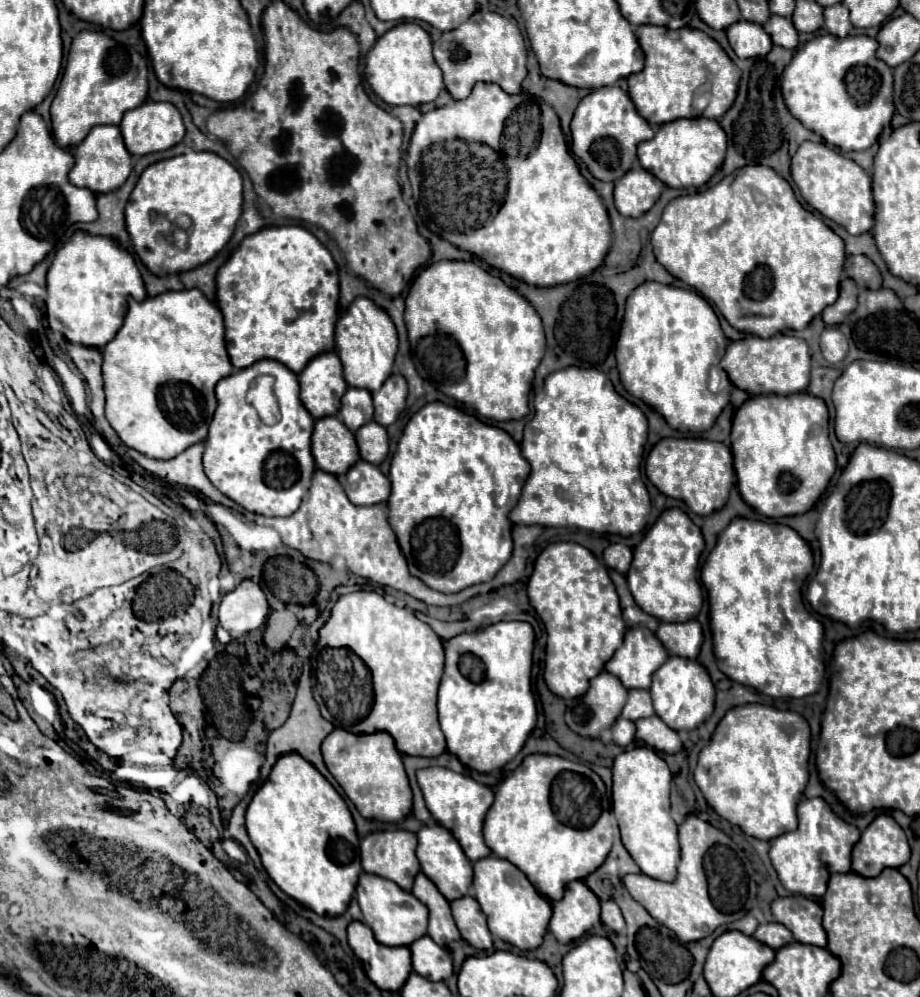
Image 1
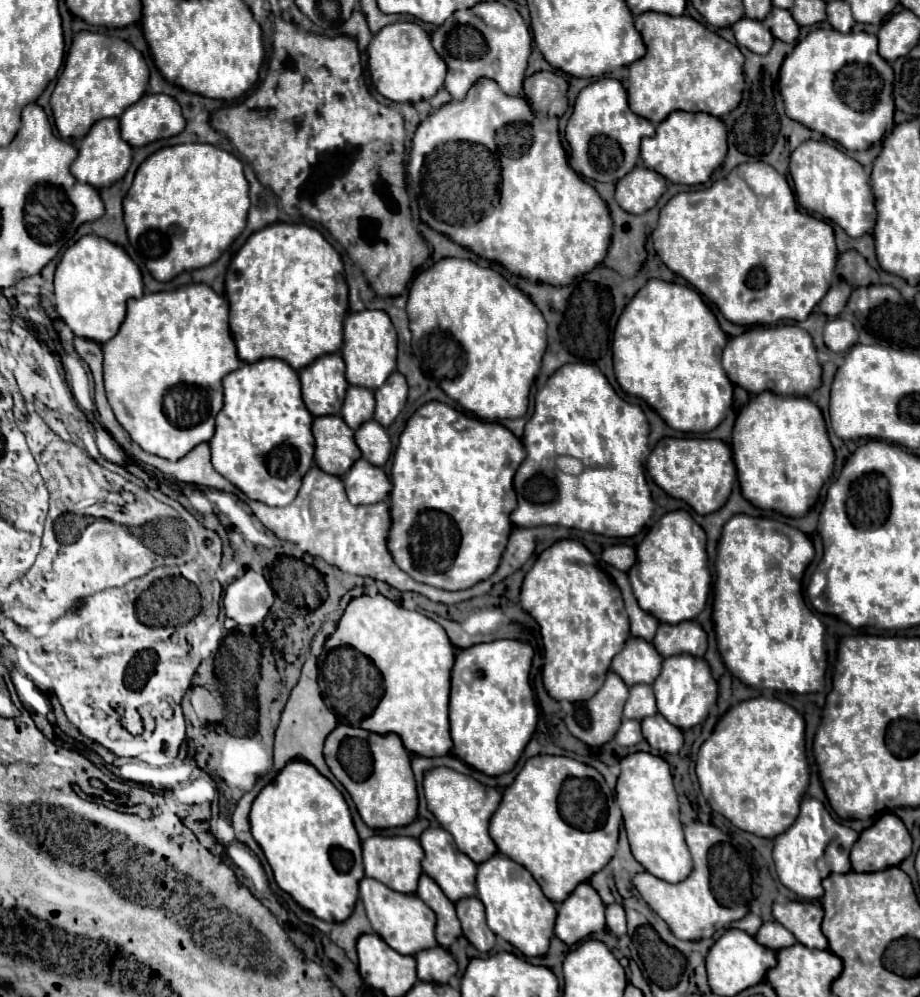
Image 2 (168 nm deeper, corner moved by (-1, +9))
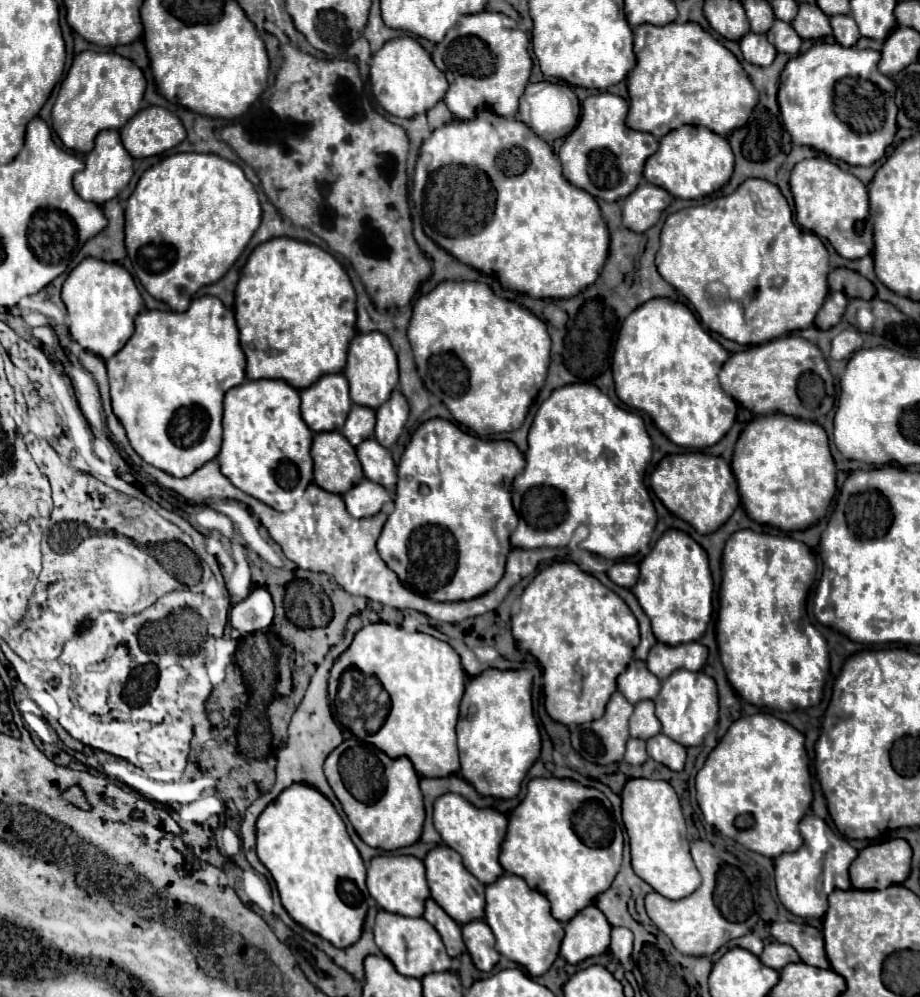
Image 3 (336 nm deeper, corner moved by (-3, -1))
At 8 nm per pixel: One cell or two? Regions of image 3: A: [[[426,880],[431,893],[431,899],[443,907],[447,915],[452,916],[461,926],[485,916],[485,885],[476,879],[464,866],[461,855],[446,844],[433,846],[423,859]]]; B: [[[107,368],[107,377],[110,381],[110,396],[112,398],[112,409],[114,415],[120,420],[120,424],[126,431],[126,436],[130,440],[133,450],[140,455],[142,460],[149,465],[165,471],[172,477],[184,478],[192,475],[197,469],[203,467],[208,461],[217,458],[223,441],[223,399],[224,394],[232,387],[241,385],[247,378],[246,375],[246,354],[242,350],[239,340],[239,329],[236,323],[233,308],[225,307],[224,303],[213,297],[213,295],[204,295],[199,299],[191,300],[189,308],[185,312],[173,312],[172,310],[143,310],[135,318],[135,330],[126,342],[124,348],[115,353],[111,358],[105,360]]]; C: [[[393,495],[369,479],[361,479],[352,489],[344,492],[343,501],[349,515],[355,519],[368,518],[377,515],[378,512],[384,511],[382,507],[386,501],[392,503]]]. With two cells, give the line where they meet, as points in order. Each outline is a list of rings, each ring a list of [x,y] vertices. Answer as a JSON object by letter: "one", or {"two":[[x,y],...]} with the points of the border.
{"A":"one","B":"one","C":"one"}

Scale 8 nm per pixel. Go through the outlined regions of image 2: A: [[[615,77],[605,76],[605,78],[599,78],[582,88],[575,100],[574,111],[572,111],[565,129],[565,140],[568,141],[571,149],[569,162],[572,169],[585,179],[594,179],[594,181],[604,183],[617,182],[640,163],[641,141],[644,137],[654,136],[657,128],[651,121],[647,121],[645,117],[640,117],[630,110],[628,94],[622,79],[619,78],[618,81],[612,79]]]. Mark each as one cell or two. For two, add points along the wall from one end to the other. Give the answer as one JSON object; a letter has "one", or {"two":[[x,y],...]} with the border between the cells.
{"A":"one"}

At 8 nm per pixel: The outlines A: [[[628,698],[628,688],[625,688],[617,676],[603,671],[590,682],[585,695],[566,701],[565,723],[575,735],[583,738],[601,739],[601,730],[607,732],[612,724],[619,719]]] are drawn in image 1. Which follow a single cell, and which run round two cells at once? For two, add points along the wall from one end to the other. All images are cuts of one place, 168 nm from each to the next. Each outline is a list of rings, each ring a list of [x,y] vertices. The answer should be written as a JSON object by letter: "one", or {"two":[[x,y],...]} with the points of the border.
{"A":"one"}

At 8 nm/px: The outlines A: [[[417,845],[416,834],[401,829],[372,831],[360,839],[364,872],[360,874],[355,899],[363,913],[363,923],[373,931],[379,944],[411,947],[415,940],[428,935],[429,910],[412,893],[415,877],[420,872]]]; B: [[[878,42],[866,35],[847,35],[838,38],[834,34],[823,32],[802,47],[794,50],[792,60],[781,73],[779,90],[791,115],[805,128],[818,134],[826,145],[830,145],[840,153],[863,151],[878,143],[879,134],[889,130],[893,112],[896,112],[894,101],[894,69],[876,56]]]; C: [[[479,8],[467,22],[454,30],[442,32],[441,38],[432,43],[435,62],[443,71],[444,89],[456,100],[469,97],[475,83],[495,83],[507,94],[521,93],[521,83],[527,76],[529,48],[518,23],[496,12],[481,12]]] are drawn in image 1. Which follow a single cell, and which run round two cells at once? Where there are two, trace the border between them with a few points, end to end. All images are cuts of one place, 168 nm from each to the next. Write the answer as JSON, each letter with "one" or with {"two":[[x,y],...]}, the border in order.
{"A":{"two":[[364,870],[366,873],[390,879],[402,889],[411,893]]},"B":"one","C":"one"}

